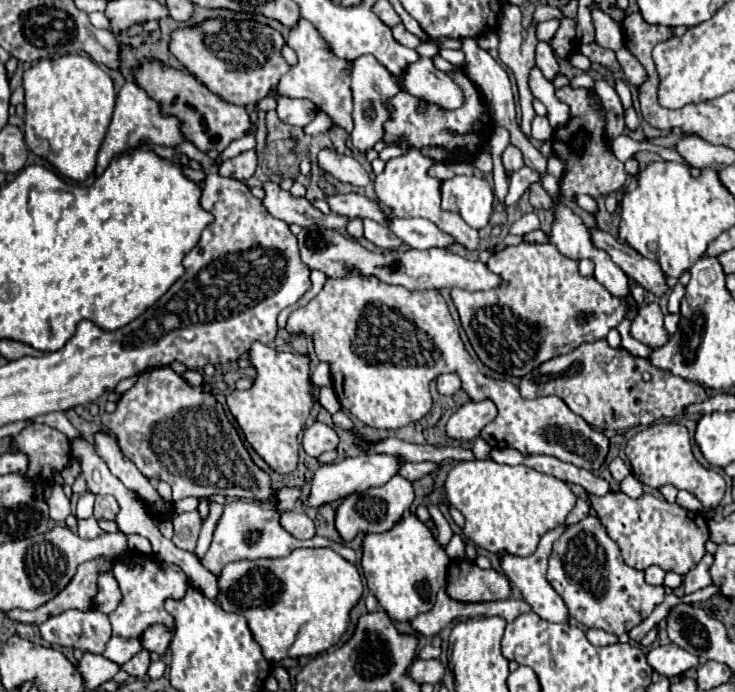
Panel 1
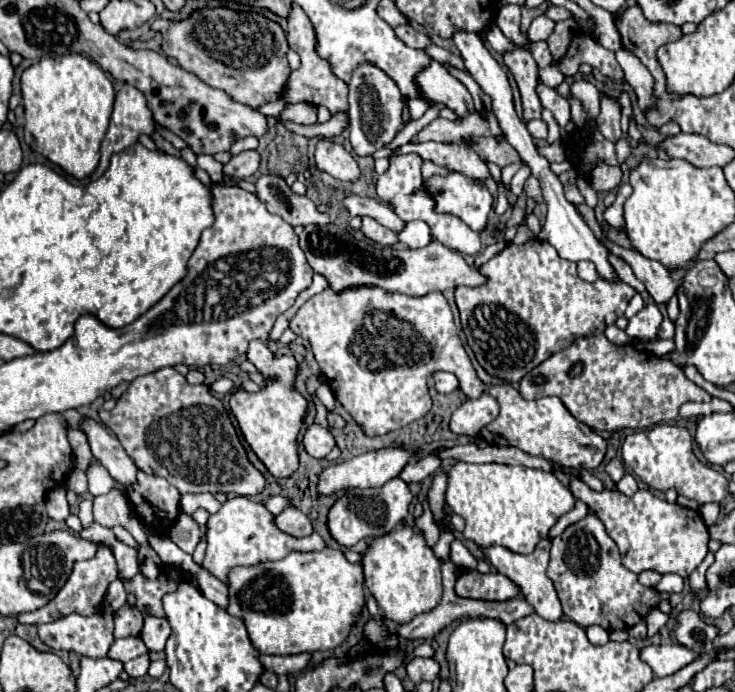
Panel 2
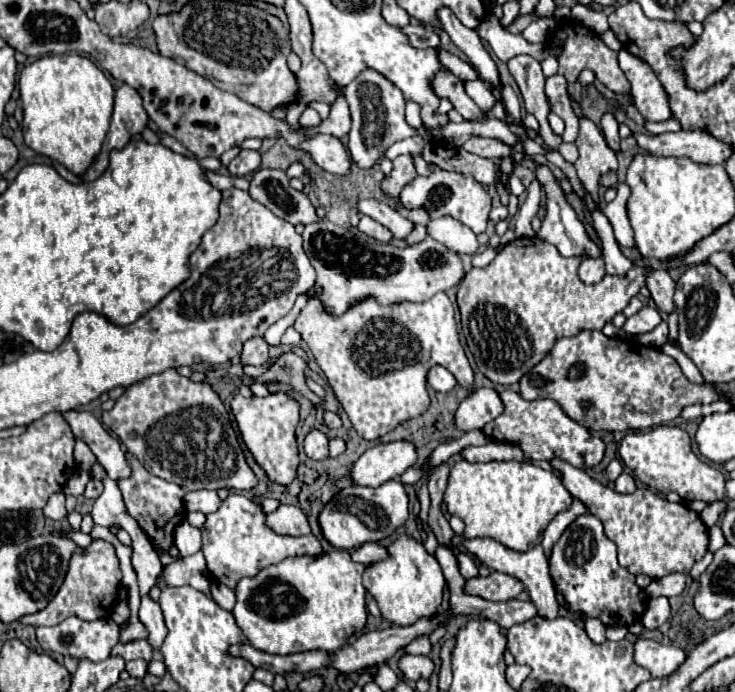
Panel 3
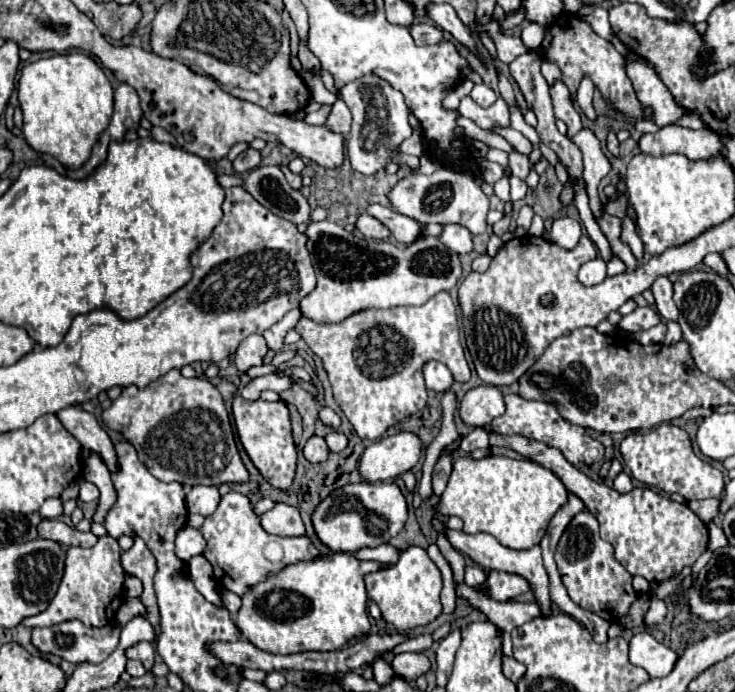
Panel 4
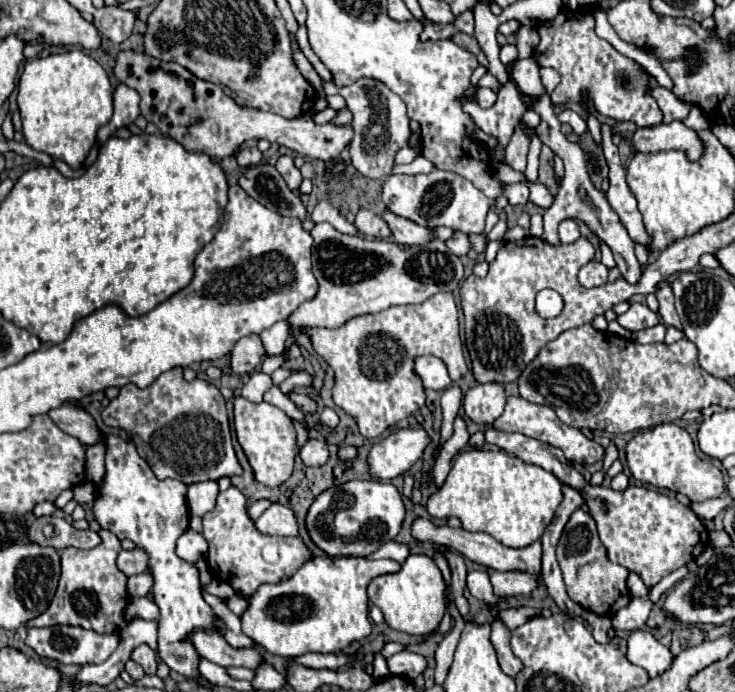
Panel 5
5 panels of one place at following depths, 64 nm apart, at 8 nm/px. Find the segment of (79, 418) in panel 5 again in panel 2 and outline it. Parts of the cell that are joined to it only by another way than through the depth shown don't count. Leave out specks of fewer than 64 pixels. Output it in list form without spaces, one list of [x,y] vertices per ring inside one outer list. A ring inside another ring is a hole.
[[[84,418],[78,426],[92,448],[94,458],[108,470],[108,474],[120,484],[136,482],[136,464],[124,452],[122,444],[114,434],[110,434],[102,424],[92,418]]]

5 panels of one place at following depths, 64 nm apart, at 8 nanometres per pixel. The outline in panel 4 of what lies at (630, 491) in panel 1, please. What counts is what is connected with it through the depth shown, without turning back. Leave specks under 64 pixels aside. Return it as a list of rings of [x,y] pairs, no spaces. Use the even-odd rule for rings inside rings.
[[[620,472],[616,478],[614,478],[614,490],[618,492],[630,492],[634,486],[632,486],[632,478],[626,474],[626,472]]]

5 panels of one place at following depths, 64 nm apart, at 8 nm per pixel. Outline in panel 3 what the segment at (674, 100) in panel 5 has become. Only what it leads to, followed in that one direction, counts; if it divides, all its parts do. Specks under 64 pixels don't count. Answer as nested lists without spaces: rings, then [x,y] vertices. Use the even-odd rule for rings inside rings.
[[[624,48],[620,50],[618,60],[620,60],[620,68],[624,70],[626,78],[632,84],[634,104],[636,104],[638,112],[644,116],[644,120],[664,122],[664,120],[672,118],[668,94],[666,94],[664,86],[660,84],[660,80],[656,78],[656,74],[652,72],[652,68],[648,68],[648,64],[644,64],[644,60],[640,60],[638,56],[630,54]]]

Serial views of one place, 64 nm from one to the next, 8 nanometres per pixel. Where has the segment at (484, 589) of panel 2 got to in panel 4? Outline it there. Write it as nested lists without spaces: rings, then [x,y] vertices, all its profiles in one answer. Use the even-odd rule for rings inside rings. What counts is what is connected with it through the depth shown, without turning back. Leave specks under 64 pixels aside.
[[[488,572],[488,598],[492,600],[512,600],[520,594],[526,594],[530,590],[528,580],[524,580],[518,574],[508,574],[508,572]]]

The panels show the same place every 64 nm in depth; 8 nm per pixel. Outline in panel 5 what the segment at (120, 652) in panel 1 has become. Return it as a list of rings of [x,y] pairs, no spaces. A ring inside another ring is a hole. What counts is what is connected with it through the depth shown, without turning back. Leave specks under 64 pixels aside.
[[[146,644],[138,646],[132,656],[130,656],[134,662],[138,662],[146,674],[156,674],[156,668],[158,668],[158,662],[156,662],[156,652],[152,648],[148,648]]]

